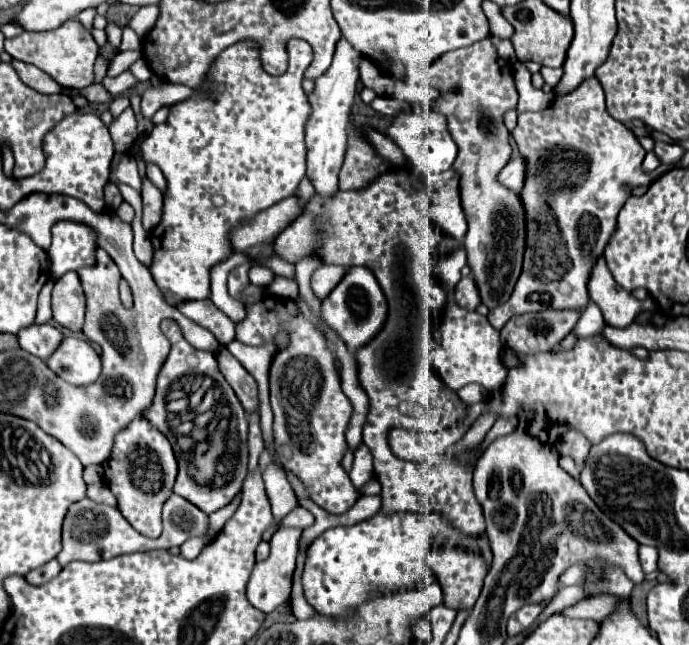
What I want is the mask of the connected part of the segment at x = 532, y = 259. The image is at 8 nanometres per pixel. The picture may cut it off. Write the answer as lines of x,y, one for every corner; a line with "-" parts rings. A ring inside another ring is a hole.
596,77
586,79
576,91
564,97
556,97
544,111
518,115
518,125
512,135
518,143
520,153
528,161
526,185
520,191
526,207
526,253
524,269
512,297
488,313
488,321
494,329
502,329
510,317
528,311
584,309
588,303
586,281
590,269
614,233
616,215
630,197
630,189
638,185
650,185
654,179
658,179
658,171
644,173
640,169
646,151
638,143
632,129
608,115
604,105
604,91
-
532,293
546,293
550,295
550,301
530,301

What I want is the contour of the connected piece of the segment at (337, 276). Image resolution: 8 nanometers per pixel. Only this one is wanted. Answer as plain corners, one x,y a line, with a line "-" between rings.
322,265
312,273
312,291
316,293
316,297
324,299
334,287
336,283
344,277
344,267
340,265

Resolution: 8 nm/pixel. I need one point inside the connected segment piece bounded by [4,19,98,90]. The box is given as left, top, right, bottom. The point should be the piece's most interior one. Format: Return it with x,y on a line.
68,53

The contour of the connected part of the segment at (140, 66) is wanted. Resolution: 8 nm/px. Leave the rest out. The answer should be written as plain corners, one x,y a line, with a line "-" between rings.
136,61
132,67
130,67
132,74
140,81
147,81
152,77
153,73
150,71
150,67
144,63
144,61

